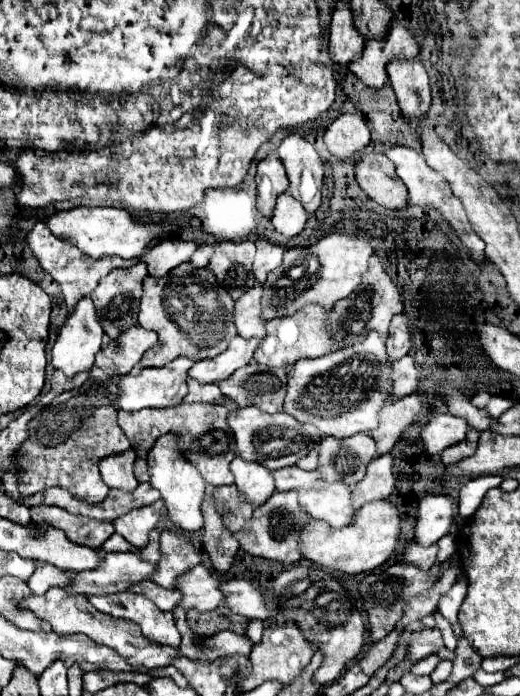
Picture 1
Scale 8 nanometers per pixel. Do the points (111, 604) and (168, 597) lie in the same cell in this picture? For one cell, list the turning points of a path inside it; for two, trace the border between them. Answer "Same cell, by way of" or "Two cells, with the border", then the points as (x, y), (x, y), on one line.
Two cells, with the border (128, 590), (135, 594), (144, 595), (158, 609), (172, 612)

